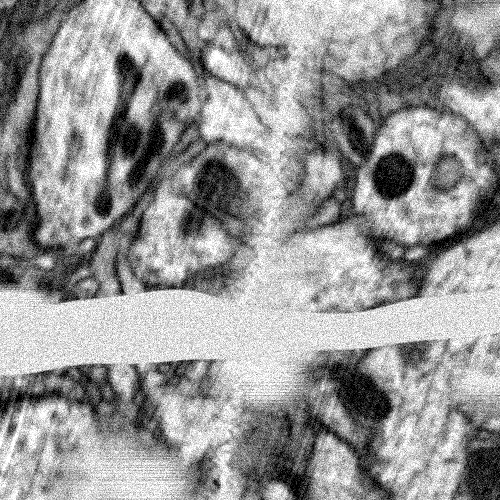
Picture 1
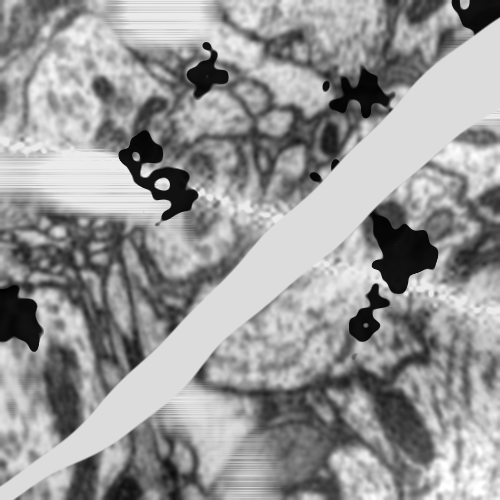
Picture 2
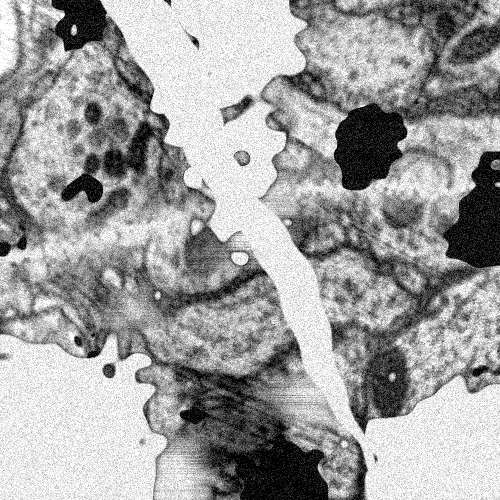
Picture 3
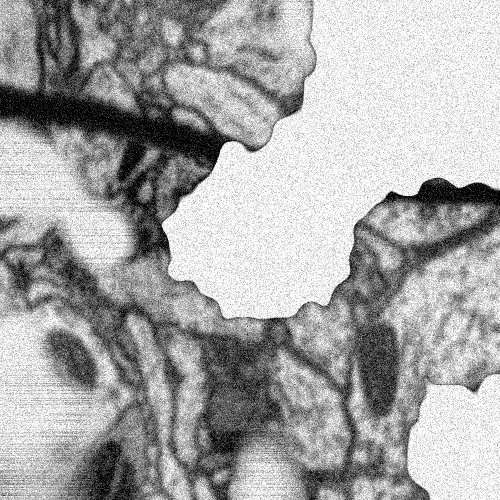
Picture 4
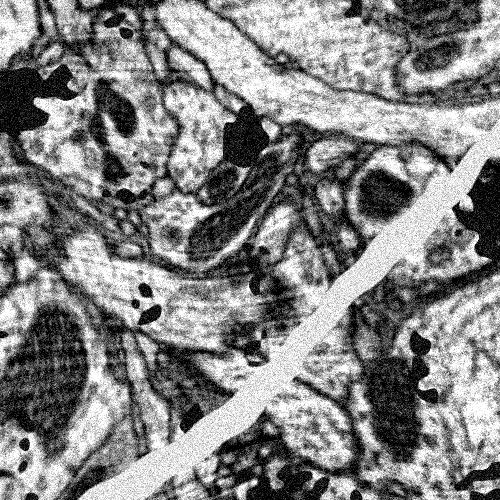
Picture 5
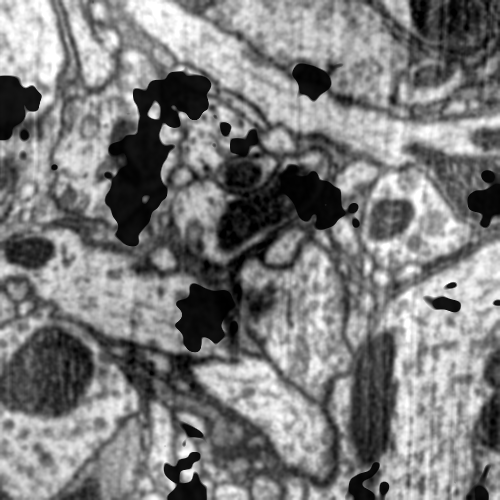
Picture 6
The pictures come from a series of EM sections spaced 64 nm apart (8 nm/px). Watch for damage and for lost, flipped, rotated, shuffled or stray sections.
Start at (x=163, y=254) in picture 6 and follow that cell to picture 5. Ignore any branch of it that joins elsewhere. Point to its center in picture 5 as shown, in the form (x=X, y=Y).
(x=133, y=249)

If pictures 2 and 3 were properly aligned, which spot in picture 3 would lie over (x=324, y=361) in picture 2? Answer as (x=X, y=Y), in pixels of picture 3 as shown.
(x=292, y=347)

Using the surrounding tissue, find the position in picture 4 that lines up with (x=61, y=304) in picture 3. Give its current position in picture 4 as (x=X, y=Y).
(x=61, y=299)

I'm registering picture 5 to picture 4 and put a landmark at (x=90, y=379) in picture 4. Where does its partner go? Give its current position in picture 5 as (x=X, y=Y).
(x=80, y=385)

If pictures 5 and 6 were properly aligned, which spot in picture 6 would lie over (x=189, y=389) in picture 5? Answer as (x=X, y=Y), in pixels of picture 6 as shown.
(x=201, y=402)

